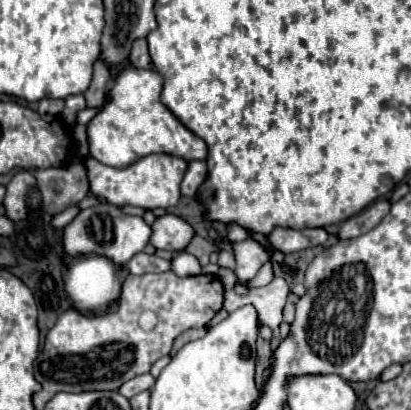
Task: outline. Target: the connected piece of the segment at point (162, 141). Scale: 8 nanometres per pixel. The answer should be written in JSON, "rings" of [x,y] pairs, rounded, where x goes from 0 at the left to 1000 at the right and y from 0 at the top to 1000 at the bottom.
{"rings":[[[307,156],[277,190],[273,215],[263,220],[263,244],[253,249],[253,259],[243,263],[243,273],[219,293],[219,302],[209,307],[209,327],[214,327],[214,376],[224,385],[234,385],[238,395],[258,400],[258,405],[282,405],[282,410],[302,410],[321,395],[331,395],[345,380],[360,376],[380,376],[380,371],[404,371],[404,376],[423,376],[448,385],[453,395],[462,390],[496,390],[506,366],[501,366],[501,346],[491,337],[482,337],[472,322],[462,322],[394,249],[389,249],[389,229],[394,229],[394,205],[399,190],[380,176],[380,171],[345,171],[331,166],[321,156]]]}

